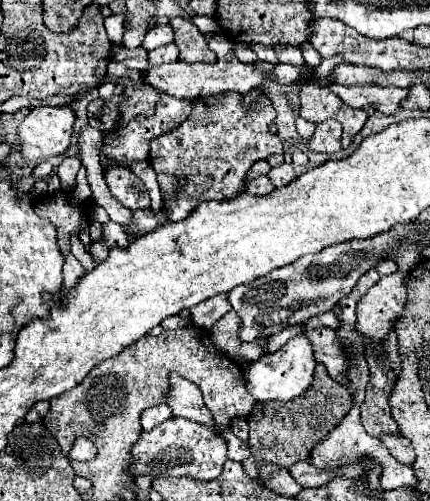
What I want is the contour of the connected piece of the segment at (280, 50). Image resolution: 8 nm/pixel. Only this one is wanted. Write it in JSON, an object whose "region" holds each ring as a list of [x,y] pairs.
{"region":[[[274,47],[274,51],[282,63],[290,63],[290,65],[298,65],[298,67],[306,65],[302,51],[298,47]]]}

